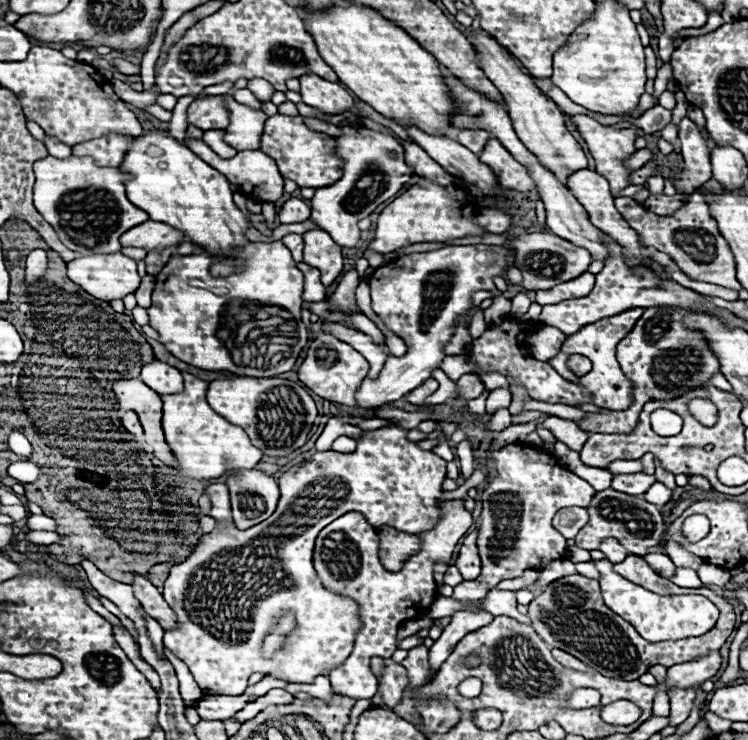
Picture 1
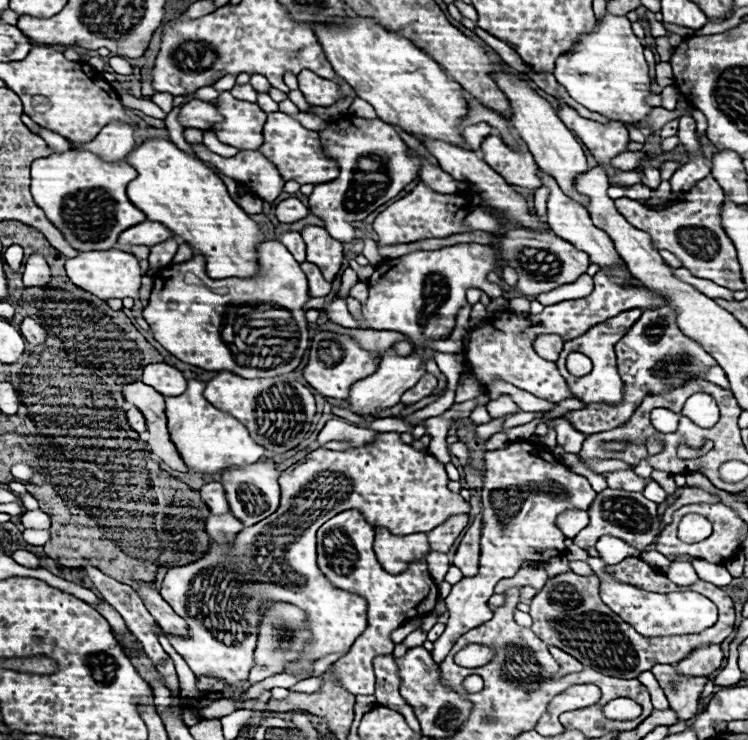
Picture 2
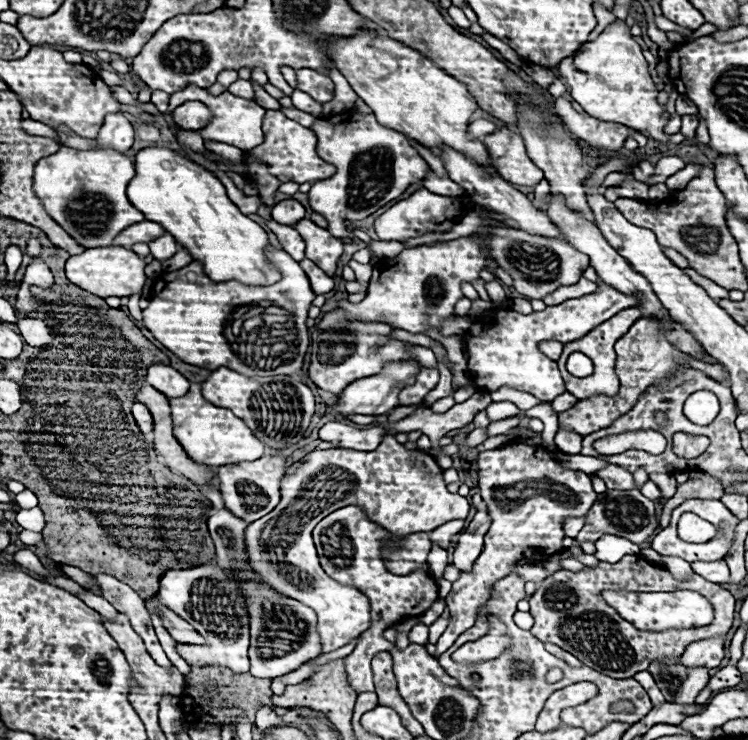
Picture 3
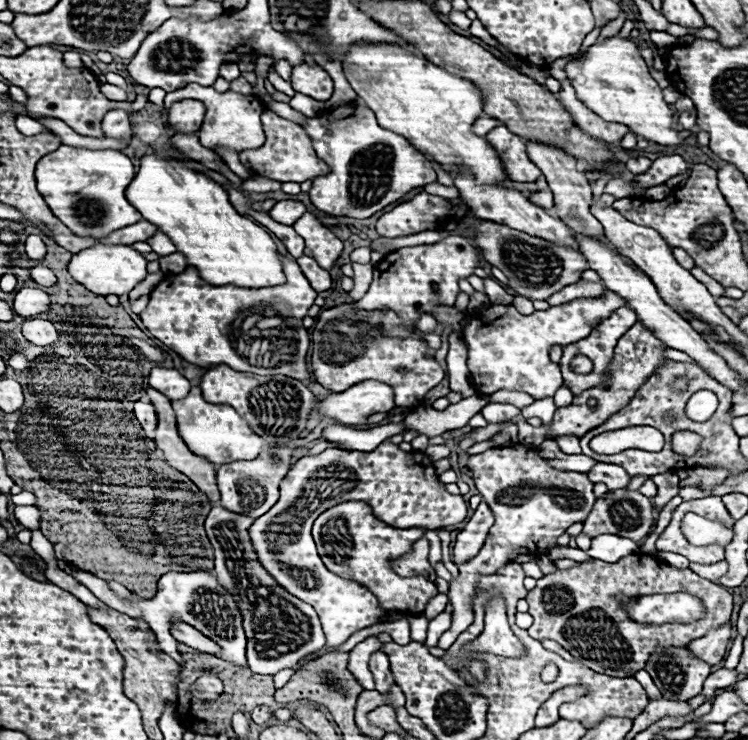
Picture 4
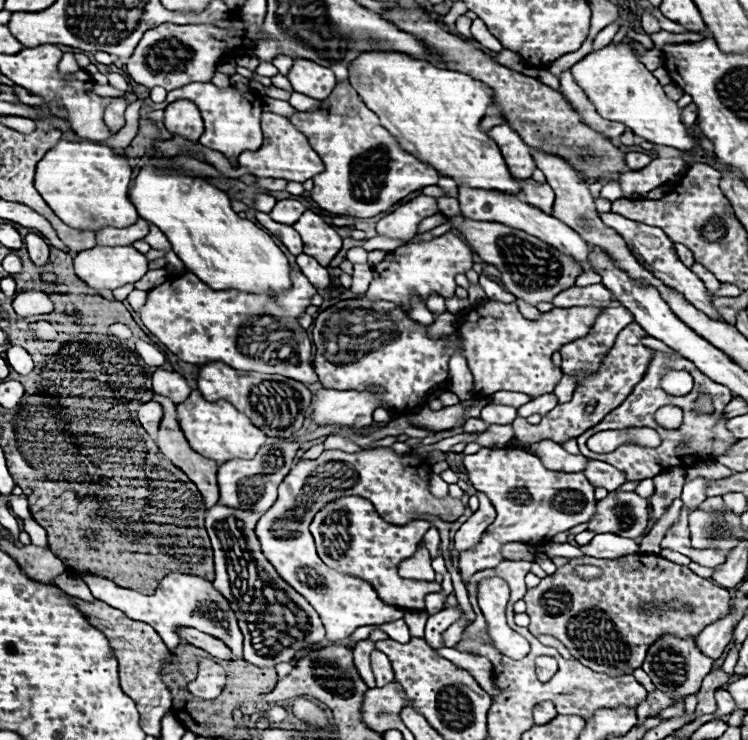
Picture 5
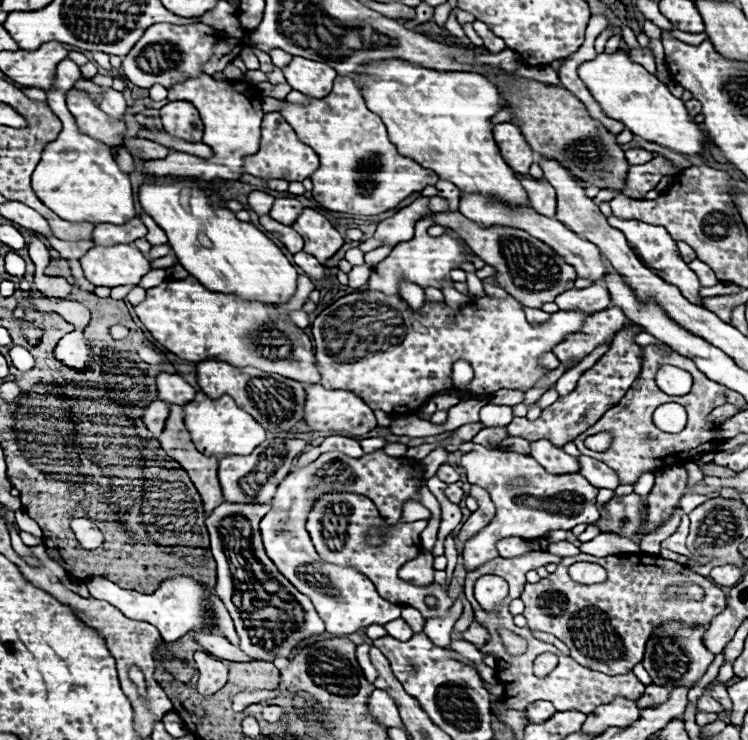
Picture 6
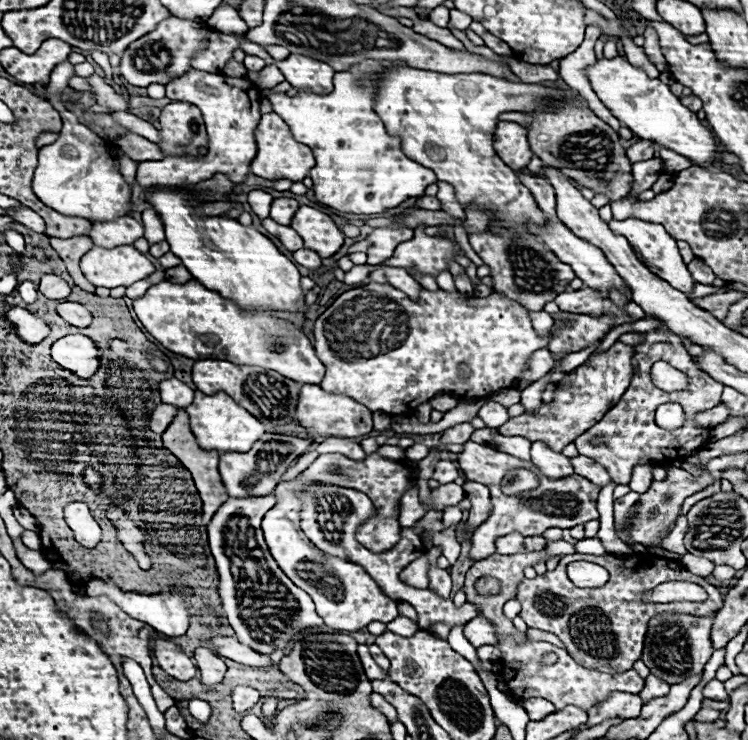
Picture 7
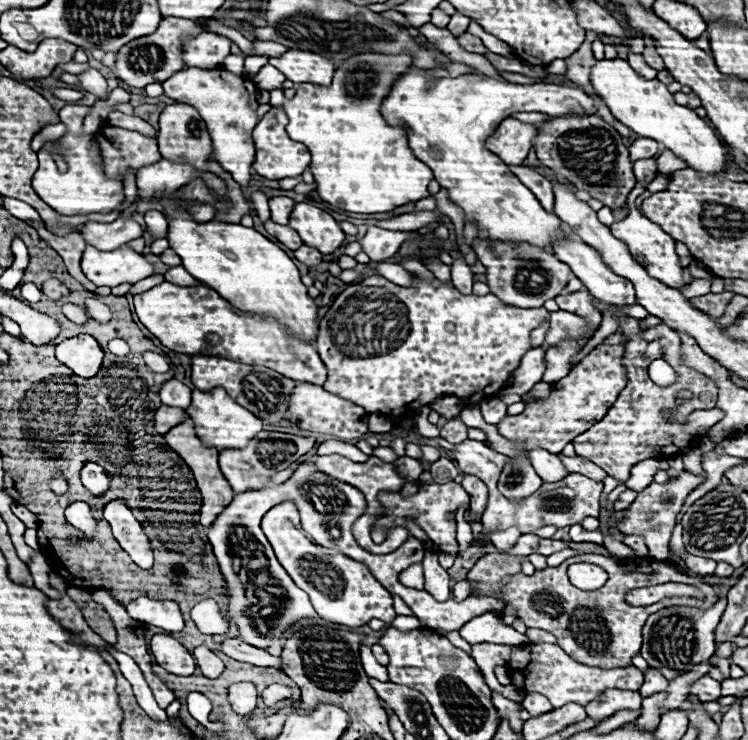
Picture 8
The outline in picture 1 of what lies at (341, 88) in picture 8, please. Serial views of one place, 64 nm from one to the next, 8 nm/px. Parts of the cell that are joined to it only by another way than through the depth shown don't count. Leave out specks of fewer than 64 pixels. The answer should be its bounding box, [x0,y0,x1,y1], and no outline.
[310,124,412,248]

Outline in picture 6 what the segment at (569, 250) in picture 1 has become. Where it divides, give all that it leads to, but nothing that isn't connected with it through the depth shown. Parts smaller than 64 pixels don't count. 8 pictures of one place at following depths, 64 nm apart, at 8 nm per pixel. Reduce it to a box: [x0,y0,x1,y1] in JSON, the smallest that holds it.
[430,212,576,308]

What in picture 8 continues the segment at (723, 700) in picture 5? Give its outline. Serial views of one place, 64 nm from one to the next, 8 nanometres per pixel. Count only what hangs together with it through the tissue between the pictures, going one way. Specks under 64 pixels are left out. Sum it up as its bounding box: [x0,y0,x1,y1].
[690,676,722,702]

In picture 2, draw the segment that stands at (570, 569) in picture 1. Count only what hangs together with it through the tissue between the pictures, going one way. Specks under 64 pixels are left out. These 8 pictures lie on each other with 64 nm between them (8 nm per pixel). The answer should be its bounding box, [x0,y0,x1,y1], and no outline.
[544,556,570,578]

